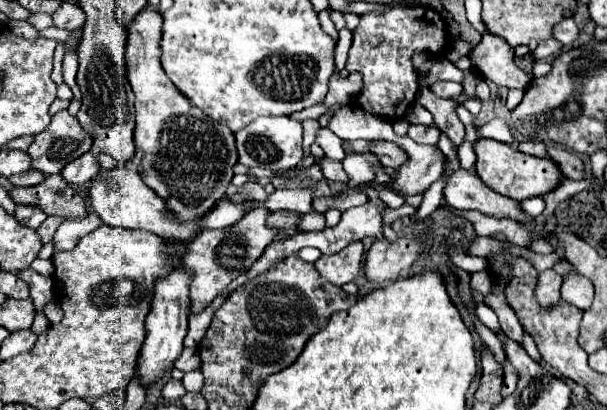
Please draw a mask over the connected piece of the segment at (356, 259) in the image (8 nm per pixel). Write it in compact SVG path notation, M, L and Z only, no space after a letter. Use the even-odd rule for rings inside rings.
M351 242L345 250L331 254L331 256L321 256L315 262L317 272L331 284L343 286L347 282L353 282L361 268L363 268L363 242Z

